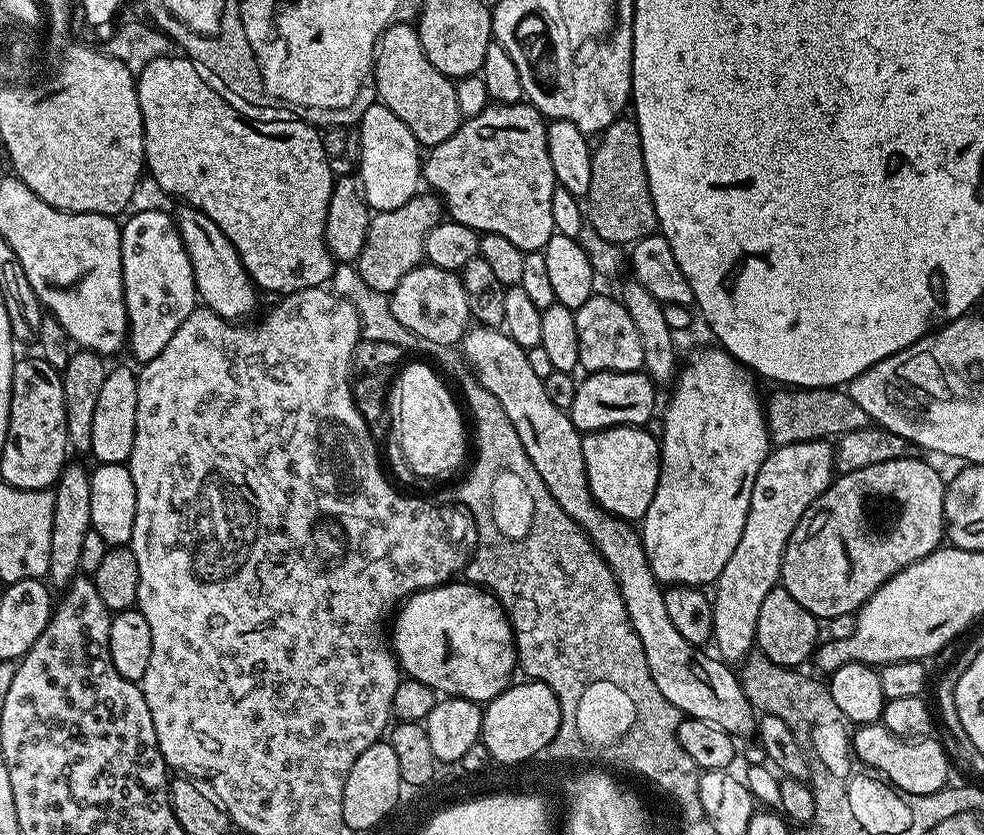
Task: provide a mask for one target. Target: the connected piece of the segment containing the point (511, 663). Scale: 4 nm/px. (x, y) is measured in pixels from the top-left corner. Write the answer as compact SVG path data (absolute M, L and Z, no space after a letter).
M449 582L408 597L390 624L390 647L405 677L458 700L487 702L513 683L517 655L515 634L496 597L471 582Z

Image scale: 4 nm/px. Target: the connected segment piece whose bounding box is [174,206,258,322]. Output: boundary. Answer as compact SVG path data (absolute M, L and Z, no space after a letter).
M191 206L180 207L184 208L174 212L174 219L176 229L180 231L180 237L186 246L186 254L190 254L190 266L194 266L194 282L199 303L223 320L243 321L248 318L244 316L250 315L256 308L258 289L242 266L238 250L234 250L230 238L226 238L226 234L218 230L216 223L206 218L206 214Z

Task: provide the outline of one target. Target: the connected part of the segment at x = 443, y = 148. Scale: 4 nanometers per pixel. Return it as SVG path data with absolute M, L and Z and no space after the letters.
M521 102L519 104L498 104L489 103L486 110L482 110L482 114L477 116L469 116L461 123L459 130L450 138L446 138L446 142L439 144L437 148L431 149L427 153L426 159L422 164L422 180L425 185L428 184L433 193L439 196L443 207L446 209L447 215L451 219L457 220L462 226L470 226L475 232L481 234L489 232L490 234L502 234L502 238L507 238L510 242L514 242L514 246L518 246L525 252L539 252L550 242L550 238L556 232L554 226L554 213L550 211L550 198L554 198L554 190L556 189L556 175L554 174L554 166L550 166L550 150L548 149L548 124L545 117L541 116L533 104Z

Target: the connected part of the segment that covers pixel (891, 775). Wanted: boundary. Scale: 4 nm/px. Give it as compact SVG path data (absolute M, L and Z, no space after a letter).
M877 722L859 725L851 733L850 739L855 759L865 769L883 774L898 791L931 798L950 784L948 752L933 738L901 738L889 734L883 722Z

